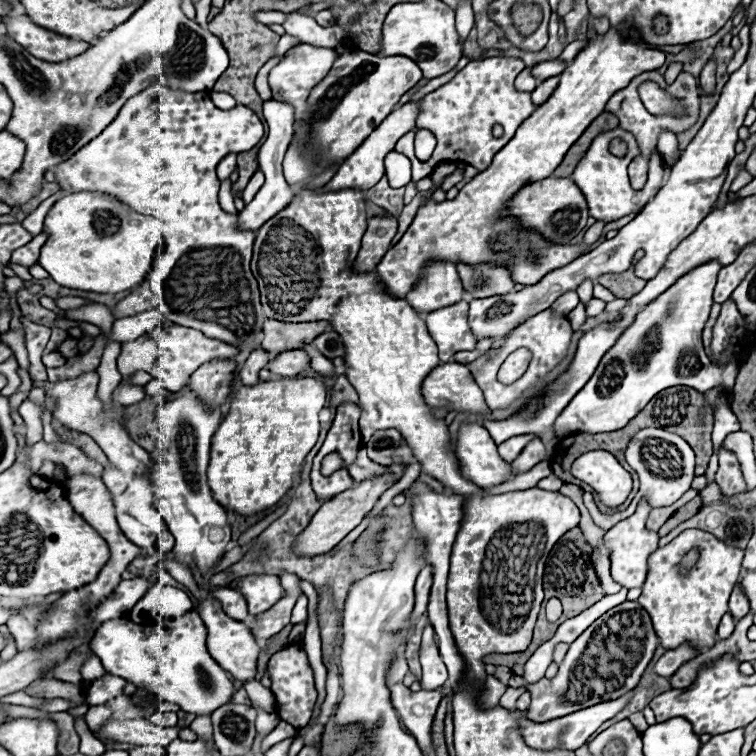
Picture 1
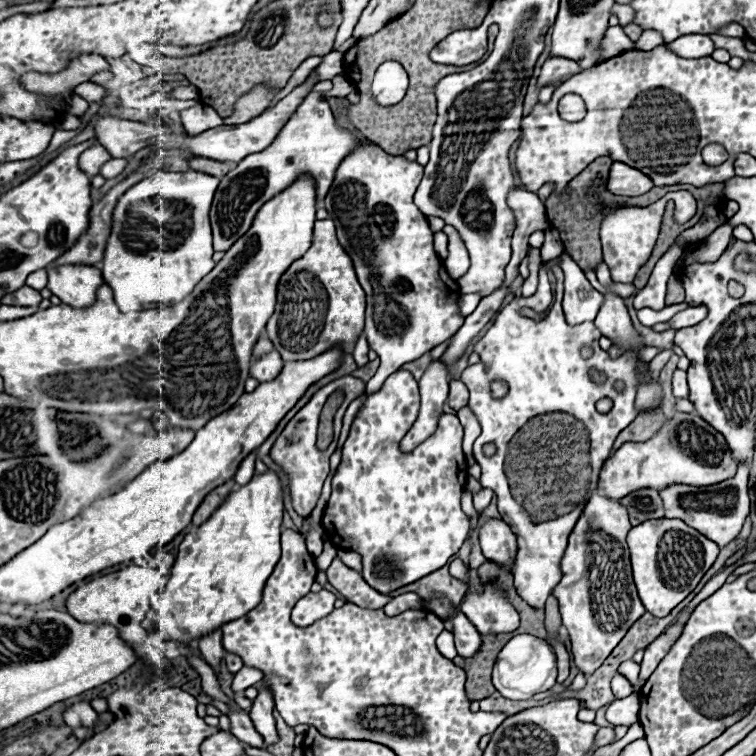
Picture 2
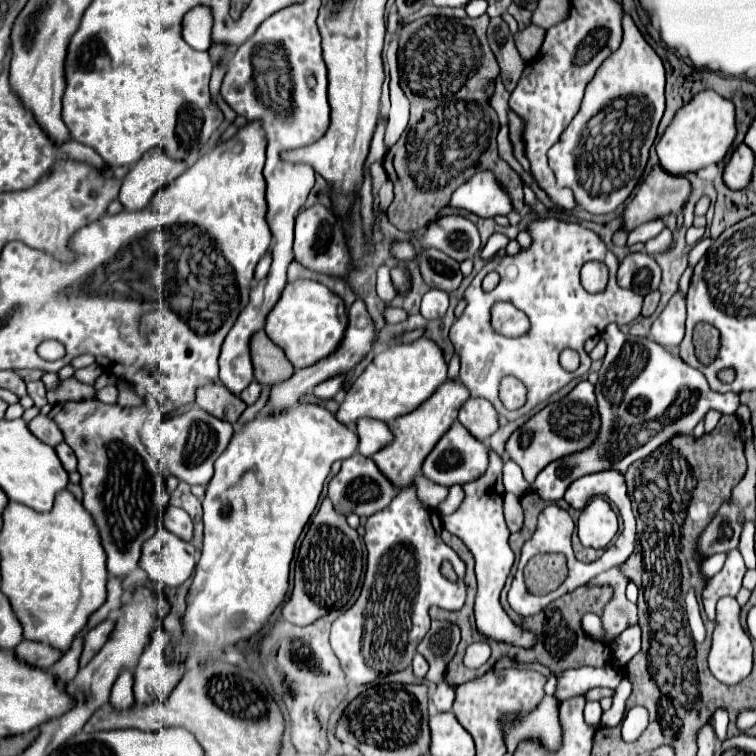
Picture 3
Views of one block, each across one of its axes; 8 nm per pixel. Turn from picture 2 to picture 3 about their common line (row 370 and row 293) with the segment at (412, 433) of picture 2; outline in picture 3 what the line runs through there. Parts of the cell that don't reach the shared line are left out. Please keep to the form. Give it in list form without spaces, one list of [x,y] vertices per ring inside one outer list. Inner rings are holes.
[[[428,290],[422,296],[422,308],[420,314],[426,320],[440,320],[446,314],[448,308],[448,294],[440,292],[440,290]]]

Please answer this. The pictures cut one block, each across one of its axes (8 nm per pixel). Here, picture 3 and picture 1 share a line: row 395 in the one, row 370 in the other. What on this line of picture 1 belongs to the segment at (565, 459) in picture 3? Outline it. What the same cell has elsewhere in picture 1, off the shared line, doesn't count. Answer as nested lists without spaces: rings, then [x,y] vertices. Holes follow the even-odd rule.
[[[708,262],[692,272],[684,274],[672,288],[668,288],[664,294],[660,294],[652,304],[648,304],[642,312],[638,312],[636,320],[624,330],[624,334],[616,340],[616,344],[602,356],[596,372],[588,380],[588,384],[570,400],[570,404],[564,408],[564,412],[554,422],[554,432],[560,438],[564,430],[570,430],[572,434],[582,432],[612,432],[624,428],[658,392],[672,388],[672,386],[690,386],[698,392],[706,392],[718,384],[734,386],[736,374],[739,372],[740,362],[733,360],[725,367],[716,368],[710,358],[704,352],[702,346],[702,328],[708,320],[710,306],[712,306],[712,292],[716,286],[716,278],[720,272],[718,262]]]

